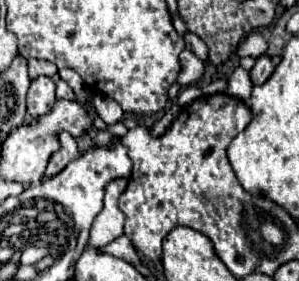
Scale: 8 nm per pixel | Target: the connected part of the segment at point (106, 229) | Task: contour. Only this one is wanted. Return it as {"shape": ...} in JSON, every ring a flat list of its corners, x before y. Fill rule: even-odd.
{"shape":[[113,180,107,190,105,190,105,206,103,210,99,212,99,216,95,218,93,222,93,228,91,228,91,240,89,244,91,246,107,246,109,242,117,240,121,234,123,234,123,212,119,210,117,206,117,200,121,196,121,192,125,190,127,186,127,180]]}

